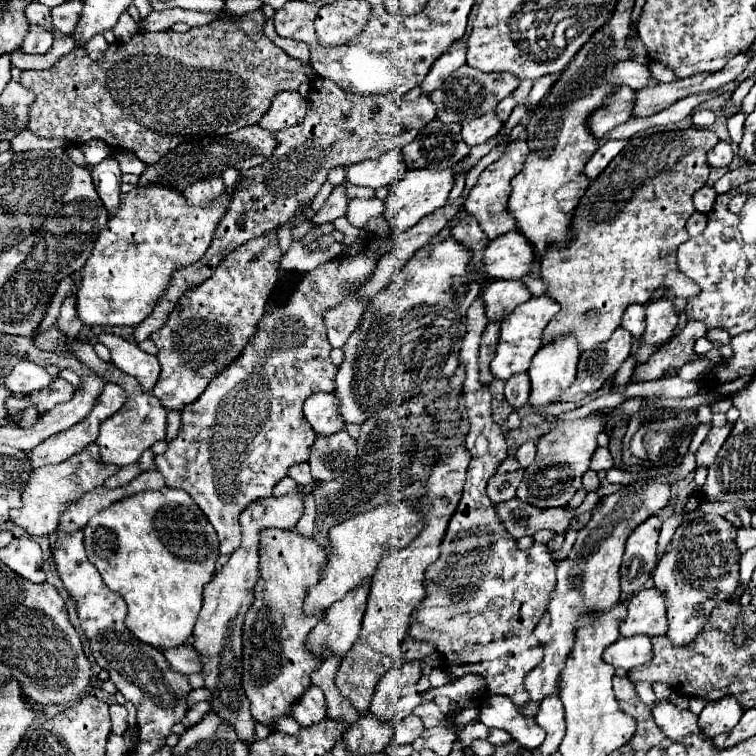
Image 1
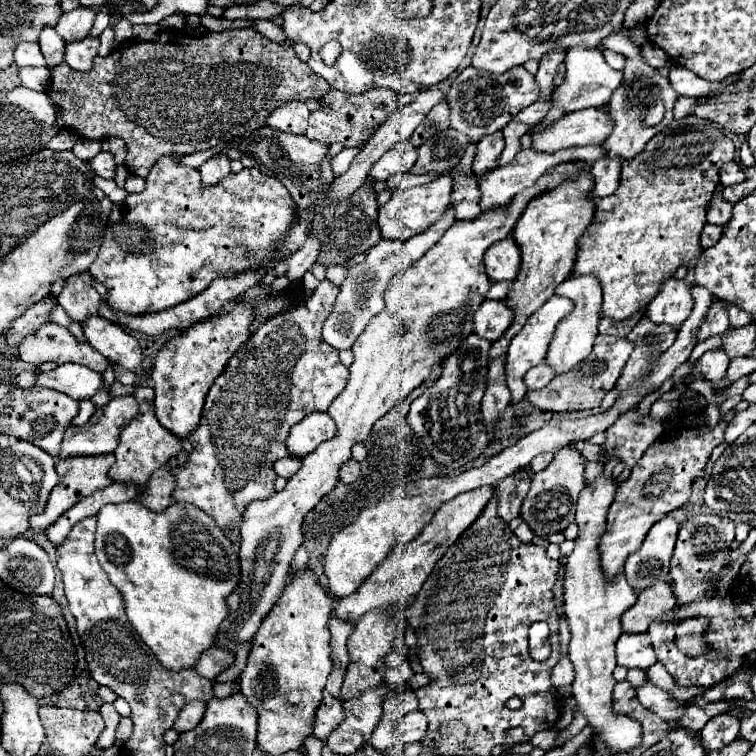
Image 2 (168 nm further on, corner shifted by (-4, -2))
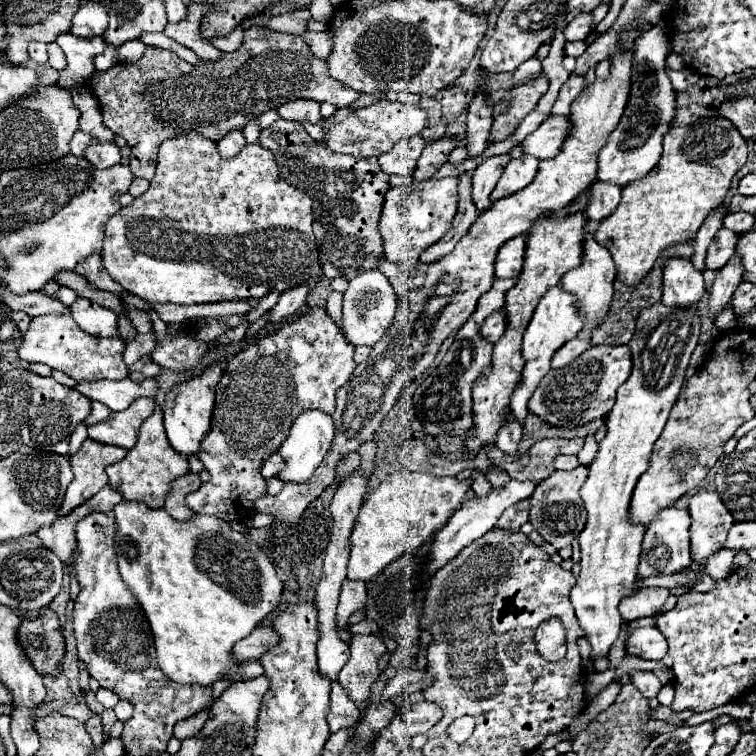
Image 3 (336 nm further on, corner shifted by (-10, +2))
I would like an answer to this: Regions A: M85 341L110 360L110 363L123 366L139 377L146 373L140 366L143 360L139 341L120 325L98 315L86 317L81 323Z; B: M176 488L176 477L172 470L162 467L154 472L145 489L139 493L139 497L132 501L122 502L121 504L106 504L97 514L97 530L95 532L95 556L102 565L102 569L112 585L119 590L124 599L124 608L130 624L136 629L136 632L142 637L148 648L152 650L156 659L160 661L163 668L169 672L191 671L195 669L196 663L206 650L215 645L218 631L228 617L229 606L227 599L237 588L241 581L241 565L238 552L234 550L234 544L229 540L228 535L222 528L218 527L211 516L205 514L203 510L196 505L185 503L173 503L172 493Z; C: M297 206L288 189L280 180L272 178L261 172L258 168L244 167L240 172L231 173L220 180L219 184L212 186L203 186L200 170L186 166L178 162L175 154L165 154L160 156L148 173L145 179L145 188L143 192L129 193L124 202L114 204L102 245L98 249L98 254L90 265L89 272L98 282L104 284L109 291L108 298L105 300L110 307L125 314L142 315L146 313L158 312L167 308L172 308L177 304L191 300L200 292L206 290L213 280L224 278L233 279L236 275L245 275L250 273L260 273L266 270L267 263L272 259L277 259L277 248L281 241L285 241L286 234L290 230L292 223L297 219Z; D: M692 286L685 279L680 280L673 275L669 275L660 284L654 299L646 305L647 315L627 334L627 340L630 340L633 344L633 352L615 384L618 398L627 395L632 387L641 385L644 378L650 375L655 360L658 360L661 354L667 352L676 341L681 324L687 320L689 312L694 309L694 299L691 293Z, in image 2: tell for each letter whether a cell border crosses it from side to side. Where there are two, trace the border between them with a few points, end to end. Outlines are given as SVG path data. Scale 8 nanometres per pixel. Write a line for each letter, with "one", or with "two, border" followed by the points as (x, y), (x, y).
A: one
B: two, border (137, 498), (154, 511), (162, 511), (173, 503)
C: one
D: two, border (646, 315), (655, 323), (667, 323), (678, 329)

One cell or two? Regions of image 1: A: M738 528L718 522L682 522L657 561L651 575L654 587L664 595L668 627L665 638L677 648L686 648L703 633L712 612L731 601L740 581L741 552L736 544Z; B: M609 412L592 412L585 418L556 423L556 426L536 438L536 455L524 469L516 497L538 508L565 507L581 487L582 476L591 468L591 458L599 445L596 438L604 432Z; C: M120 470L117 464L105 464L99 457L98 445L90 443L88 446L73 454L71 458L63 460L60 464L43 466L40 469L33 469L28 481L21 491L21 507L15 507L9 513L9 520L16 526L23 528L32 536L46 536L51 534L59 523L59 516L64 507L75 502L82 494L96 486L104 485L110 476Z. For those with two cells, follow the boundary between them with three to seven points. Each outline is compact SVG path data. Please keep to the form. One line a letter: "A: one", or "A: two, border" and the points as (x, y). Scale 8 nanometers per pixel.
A: one
B: one
C: one

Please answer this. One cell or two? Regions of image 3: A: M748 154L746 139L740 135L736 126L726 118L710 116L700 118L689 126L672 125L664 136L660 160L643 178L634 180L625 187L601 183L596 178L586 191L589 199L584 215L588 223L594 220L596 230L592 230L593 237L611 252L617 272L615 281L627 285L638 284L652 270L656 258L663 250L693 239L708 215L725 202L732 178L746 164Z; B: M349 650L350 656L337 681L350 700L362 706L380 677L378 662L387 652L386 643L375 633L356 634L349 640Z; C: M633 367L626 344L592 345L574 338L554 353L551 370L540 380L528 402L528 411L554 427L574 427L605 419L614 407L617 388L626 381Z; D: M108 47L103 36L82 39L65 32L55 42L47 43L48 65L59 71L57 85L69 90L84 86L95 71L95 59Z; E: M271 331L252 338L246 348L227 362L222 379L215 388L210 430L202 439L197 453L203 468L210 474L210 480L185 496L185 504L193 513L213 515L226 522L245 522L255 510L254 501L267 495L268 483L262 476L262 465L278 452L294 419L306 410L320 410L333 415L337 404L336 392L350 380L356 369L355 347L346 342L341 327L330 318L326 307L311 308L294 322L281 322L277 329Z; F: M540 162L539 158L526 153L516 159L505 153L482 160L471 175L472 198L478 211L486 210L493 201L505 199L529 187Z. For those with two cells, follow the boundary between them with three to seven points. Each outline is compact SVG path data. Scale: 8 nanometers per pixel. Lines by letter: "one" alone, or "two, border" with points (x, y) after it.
A: two, border (622, 187), (617, 206), (599, 222), (594, 224)
B: one
C: two, border (592, 346), (588, 347), (563, 367), (551, 369)
D: two, border (55, 40), (66, 60), (65, 66), (59, 71)
E: one
F: two, border (513, 159), (503, 168), (493, 190), (488, 196), (493, 200)

